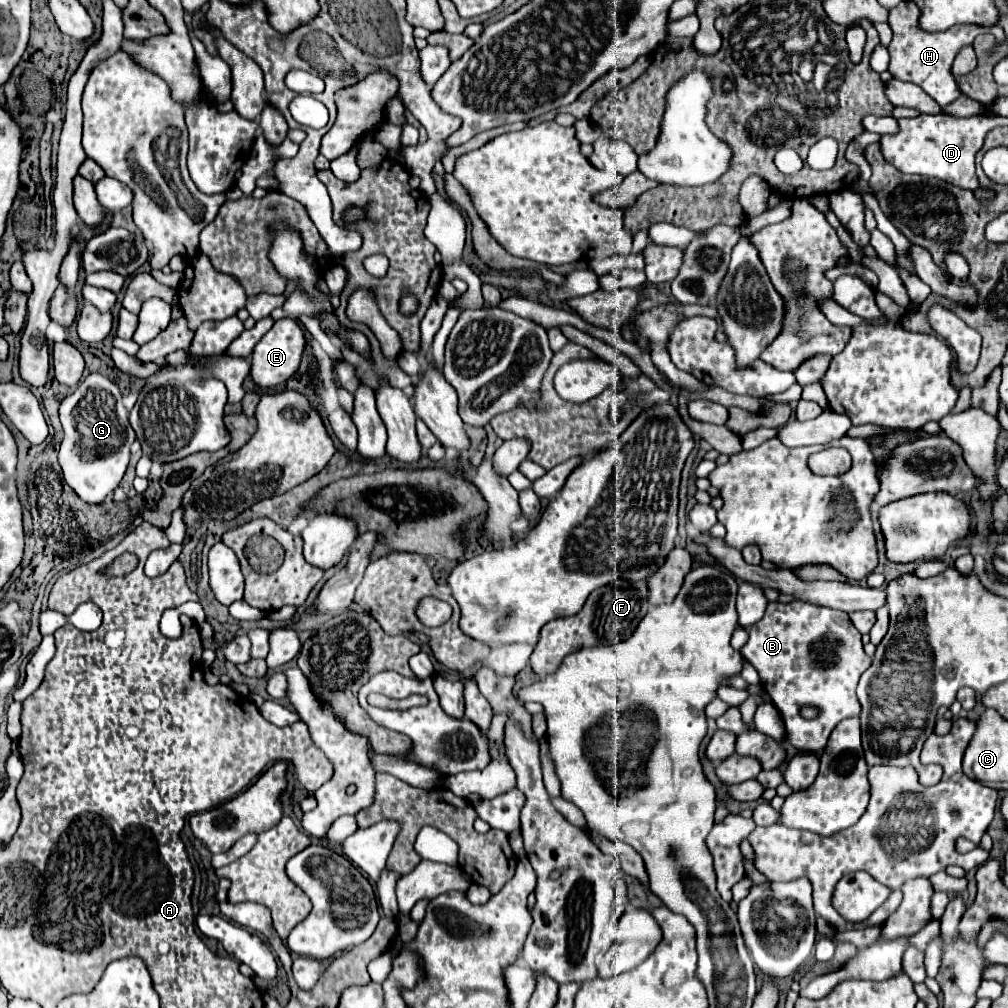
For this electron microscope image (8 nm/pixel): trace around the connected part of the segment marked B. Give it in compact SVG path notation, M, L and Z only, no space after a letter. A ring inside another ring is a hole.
M804 601L768 603L764 617L750 627L750 639L742 647L742 657L748 659L756 667L764 691L770 695L774 707L780 711L786 723L788 743L800 751L816 753L818 749L824 749L832 729L840 721L860 715L860 703L856 699L856 685L858 685L860 675L870 667L872 659L864 653L860 633L854 629L854 625L848 619L848 613L844 611L816 607ZM806 705L816 707L818 717L814 719L802 717L800 709Z

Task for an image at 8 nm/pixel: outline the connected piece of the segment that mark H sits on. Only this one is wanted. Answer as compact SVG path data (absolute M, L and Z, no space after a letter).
M902 1L888 11L888 25L892 29L892 41L888 45L888 53L890 53L888 71L898 81L916 83L940 107L946 107L954 99L960 97L960 89L950 71L956 53L960 51L960 47L970 45L974 41L974 37L978 33L984 33L986 29L976 27L976 25L954 25L952 29L942 31L942 33L928 33L928 31L918 29L918 15L920 15L920 11L912 1Z

